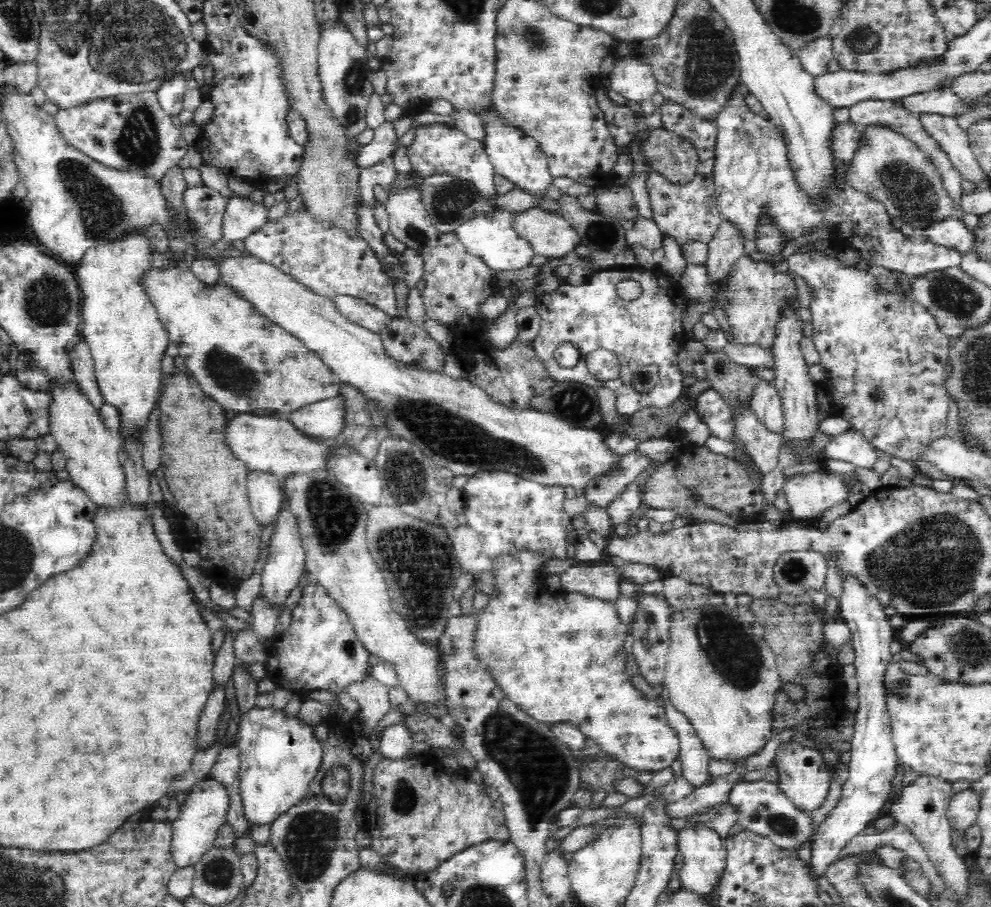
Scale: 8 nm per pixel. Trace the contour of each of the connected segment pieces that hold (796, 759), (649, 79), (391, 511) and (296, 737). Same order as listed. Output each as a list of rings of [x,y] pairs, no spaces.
[[[785,741],[776,749],[773,760],[778,774],[778,786],[788,799],[806,811],[813,811],[822,806],[828,795],[830,772],[821,751],[802,746],[795,741]]]
[[[630,56],[615,61],[615,67],[608,75],[611,88],[628,101],[650,100],[658,85],[652,70]]]
[[[381,504],[367,512],[365,537],[373,561],[384,577],[389,592],[392,608],[400,614],[408,630],[427,643],[436,642],[444,632],[450,617],[450,603],[454,601],[454,587],[458,577],[463,572],[458,556],[454,551],[452,538],[442,528],[404,513],[400,508]]]
[[[252,708],[240,716],[237,728],[236,747],[239,750],[240,796],[244,803],[244,815],[253,825],[271,824],[283,812],[298,804],[307,795],[310,783],[316,778],[323,760],[323,744],[316,734],[316,726],[306,724],[298,713],[288,716],[284,709]]]

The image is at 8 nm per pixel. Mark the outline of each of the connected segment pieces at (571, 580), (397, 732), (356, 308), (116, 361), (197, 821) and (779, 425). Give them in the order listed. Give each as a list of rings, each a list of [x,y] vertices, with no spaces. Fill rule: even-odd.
[[[575,565],[560,575],[561,588],[600,600],[615,602],[621,597],[621,577],[612,566]]]
[[[397,720],[396,724],[383,728],[378,751],[383,757],[400,760],[400,758],[408,756],[412,742],[410,727],[404,723],[404,720]]]
[[[340,295],[332,297],[331,301],[342,316],[372,332],[379,333],[392,320],[379,308],[360,298]]]
[[[144,232],[124,236],[118,242],[90,247],[74,268],[76,280],[83,302],[80,308],[80,332],[90,347],[94,359],[97,387],[106,404],[118,411],[120,424],[116,432],[121,442],[139,442],[143,444],[144,434],[150,415],[156,408],[159,392],[162,388],[164,374],[161,371],[161,360],[166,354],[169,338],[167,330],[159,319],[156,309],[149,303],[139,283],[142,273],[150,267],[154,247]]]
[[[204,778],[189,788],[188,797],[181,804],[180,813],[172,825],[171,855],[177,869],[196,864],[214,846],[216,831],[227,819],[226,789],[211,778]]]
[[[757,380],[751,392],[751,409],[757,414],[758,420],[768,430],[781,436],[783,429],[783,410],[779,392],[773,382]]]

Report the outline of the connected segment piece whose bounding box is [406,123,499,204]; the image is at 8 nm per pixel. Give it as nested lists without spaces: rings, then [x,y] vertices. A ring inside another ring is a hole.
[[[446,123],[419,125],[415,130],[414,142],[406,147],[406,155],[416,172],[423,178],[446,174],[470,181],[480,193],[480,198],[492,204],[499,194],[494,186],[494,166],[486,155],[483,142],[470,139],[460,129]]]

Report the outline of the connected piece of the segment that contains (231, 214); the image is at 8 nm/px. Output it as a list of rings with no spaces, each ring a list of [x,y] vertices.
[[[232,194],[226,199],[222,224],[222,239],[228,243],[243,240],[268,221],[268,208],[264,203],[252,202],[250,198]]]

